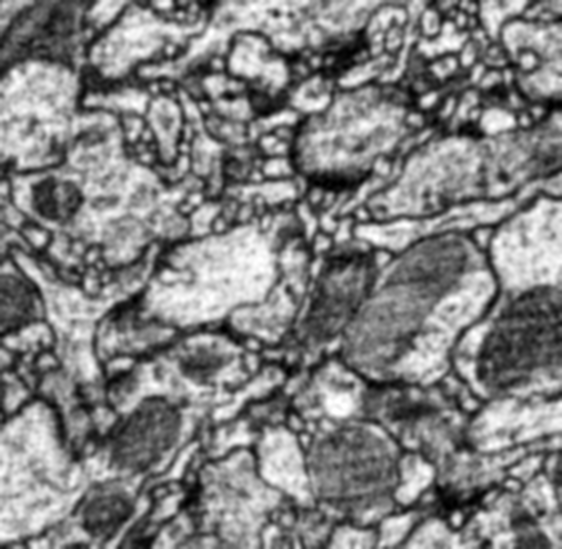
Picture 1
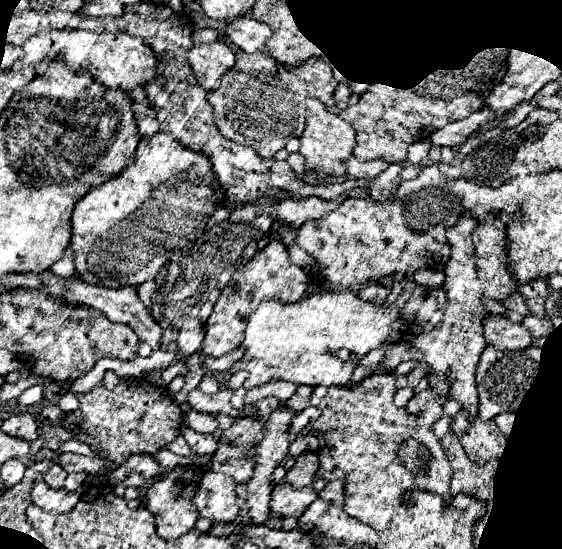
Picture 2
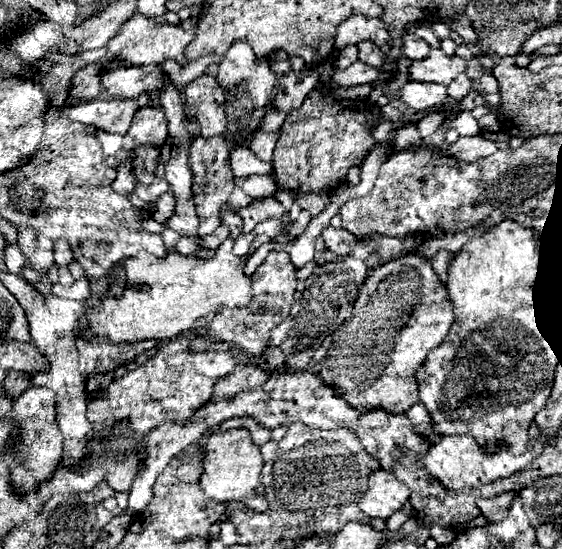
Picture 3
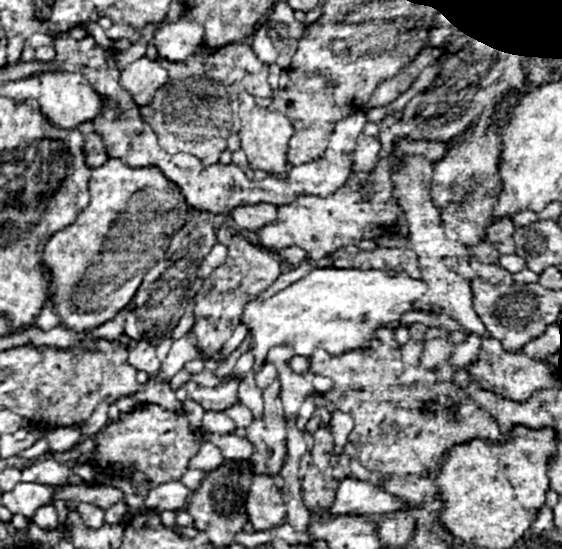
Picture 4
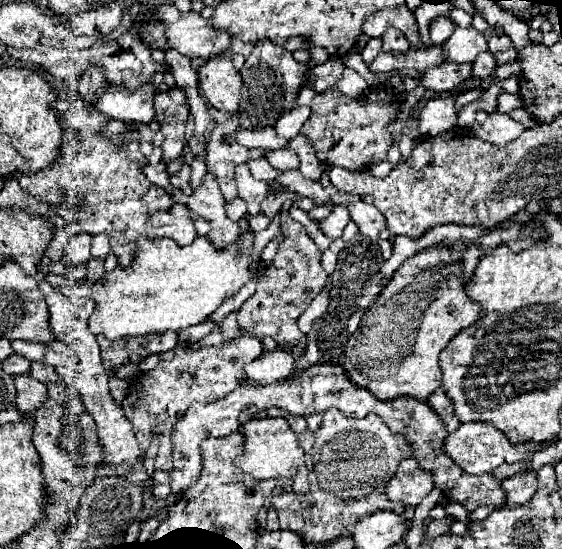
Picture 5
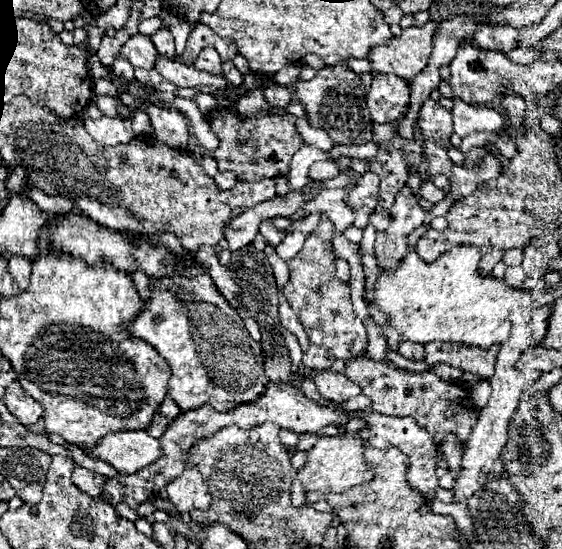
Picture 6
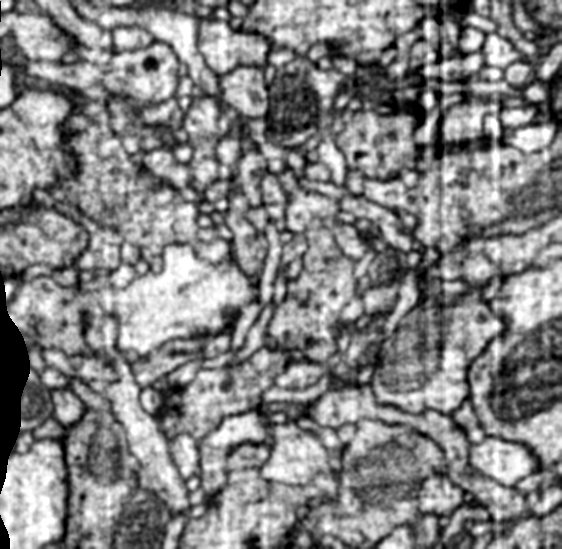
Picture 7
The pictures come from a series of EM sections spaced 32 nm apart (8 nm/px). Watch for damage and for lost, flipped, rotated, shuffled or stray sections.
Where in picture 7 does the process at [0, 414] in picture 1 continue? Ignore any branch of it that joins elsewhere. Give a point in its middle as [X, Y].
[49, 430]

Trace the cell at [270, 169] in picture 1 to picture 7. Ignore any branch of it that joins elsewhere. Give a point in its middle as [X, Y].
[314, 172]

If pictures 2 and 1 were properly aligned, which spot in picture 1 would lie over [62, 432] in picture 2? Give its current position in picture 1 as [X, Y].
[407, 86]

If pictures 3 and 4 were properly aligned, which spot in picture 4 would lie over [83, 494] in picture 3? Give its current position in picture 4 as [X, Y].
[414, 135]

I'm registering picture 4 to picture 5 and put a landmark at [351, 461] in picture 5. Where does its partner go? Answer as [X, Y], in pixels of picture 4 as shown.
[196, 112]

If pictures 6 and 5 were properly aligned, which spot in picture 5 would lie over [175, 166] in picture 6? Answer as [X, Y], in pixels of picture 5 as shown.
[429, 156]

